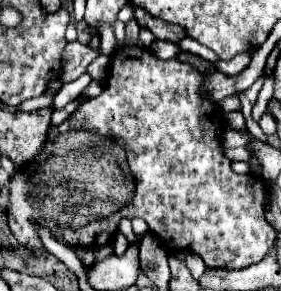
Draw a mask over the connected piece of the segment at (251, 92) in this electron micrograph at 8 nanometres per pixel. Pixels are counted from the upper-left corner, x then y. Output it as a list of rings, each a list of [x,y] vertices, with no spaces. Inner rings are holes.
[[[264,73],[255,81],[255,83],[244,92],[238,95],[238,98],[241,102],[241,113],[243,116],[251,117],[251,112],[256,100],[258,98],[258,93],[262,88],[264,83],[265,76]]]

